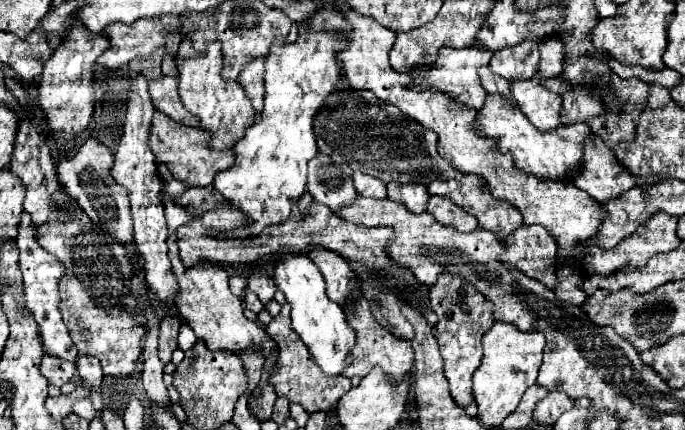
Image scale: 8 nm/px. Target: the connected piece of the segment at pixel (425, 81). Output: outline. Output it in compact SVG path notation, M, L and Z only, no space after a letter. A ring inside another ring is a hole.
M468 46L468 48L440 48L438 58L434 60L430 72L424 74L424 76L416 76L416 80L412 80L412 84L410 84L410 88L430 90L430 92L442 92L442 94L452 96L454 100L458 100L466 108L480 110L482 104L484 104L486 92L484 92L484 88L480 84L478 68L480 66L488 66L490 58L492 58L492 52L488 52L486 48L478 48L478 46Z

